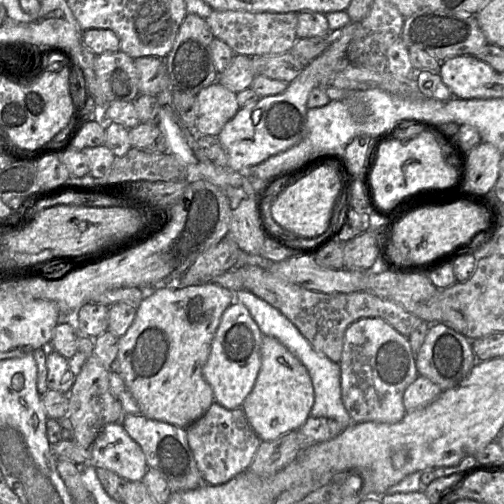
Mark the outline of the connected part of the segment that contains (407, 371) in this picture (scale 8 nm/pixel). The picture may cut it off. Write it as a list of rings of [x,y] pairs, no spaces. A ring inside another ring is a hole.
[[[361,318],[346,329],[339,362],[343,404],[353,423],[398,423],[405,414],[403,394],[418,377],[408,338],[381,318]]]

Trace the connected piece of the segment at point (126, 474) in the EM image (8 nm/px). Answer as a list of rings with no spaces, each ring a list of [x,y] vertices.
[[[121,421],[106,425],[95,439],[91,449],[92,465],[114,472],[126,481],[141,481],[148,470],[144,453],[124,429]]]

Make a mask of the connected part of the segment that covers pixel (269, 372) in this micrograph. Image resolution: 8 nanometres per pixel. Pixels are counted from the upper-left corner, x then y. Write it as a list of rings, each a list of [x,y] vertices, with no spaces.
[[[263,336],[260,356],[261,367],[255,385],[241,408],[260,440],[273,441],[304,425],[311,416],[314,389],[306,367],[277,339]]]

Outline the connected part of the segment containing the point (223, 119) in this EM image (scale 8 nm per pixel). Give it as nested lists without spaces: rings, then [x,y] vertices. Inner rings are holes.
[[[217,81],[203,88],[197,94],[198,116],[194,132],[218,136],[240,109],[236,94]]]

